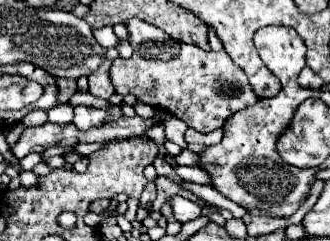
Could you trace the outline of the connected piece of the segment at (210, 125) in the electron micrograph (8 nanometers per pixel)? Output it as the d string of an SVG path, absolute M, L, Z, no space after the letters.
M136 17L128 19L126 27L134 55L130 59L112 61L112 83L116 93L130 93L146 105L166 109L200 133L222 127L232 113L258 101L246 73L226 51L204 51L196 45L174 41L162 29Z

